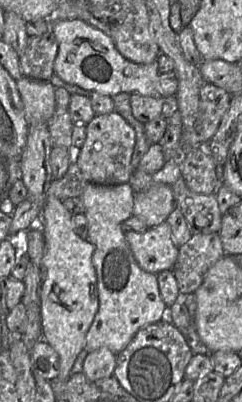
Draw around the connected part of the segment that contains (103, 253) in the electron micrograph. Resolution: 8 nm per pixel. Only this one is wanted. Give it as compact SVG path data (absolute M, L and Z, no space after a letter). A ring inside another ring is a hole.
M88 182L79 197L85 207L88 220L88 241L94 247L93 266L97 276L99 308L86 334L85 350L95 351L101 347L110 349L116 355L124 350L140 328L161 321L167 315L169 307L161 298L157 274L143 270L135 260L125 239L122 223L133 215L134 191L127 183L119 185L99 185Z

